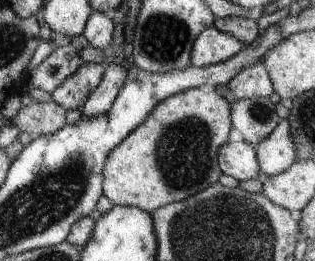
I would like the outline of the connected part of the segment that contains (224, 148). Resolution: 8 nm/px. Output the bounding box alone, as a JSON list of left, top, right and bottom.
[217,142,259,181]

